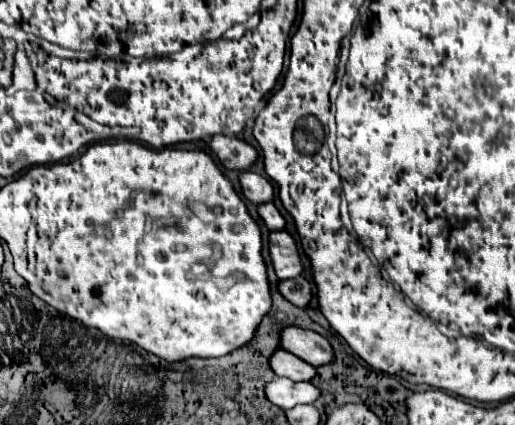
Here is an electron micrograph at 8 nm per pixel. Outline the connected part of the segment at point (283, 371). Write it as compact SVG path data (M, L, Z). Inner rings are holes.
M277 349L269 357L269 367L277 377L287 377L293 381L311 381L315 377L315 369L307 363L303 363L299 357Z

